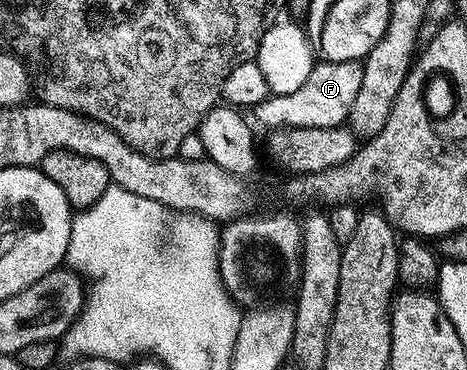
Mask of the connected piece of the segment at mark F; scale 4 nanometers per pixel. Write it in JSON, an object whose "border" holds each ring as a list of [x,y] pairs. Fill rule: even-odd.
{"border":[[[363,61],[318,62],[313,65],[307,81],[295,93],[269,101],[271,129],[286,126],[308,128],[340,128],[350,119],[350,107],[364,79]]]}

